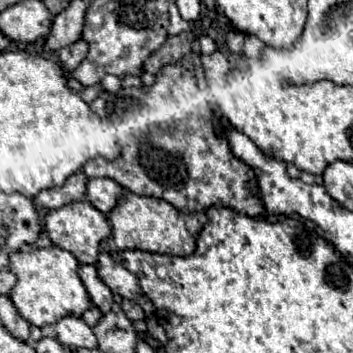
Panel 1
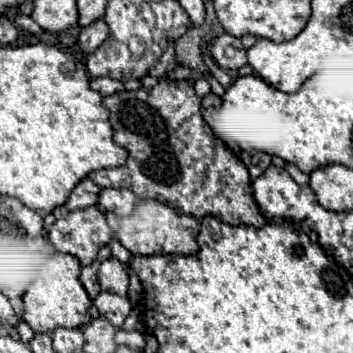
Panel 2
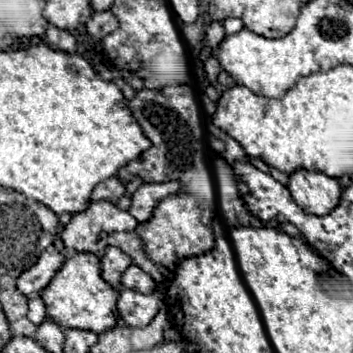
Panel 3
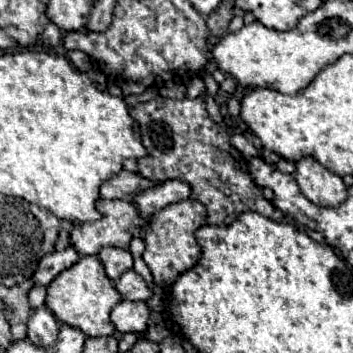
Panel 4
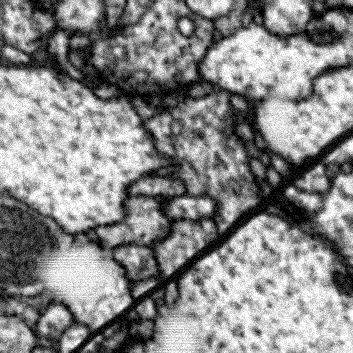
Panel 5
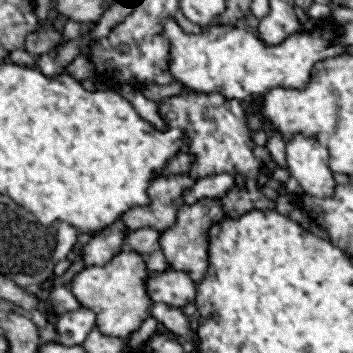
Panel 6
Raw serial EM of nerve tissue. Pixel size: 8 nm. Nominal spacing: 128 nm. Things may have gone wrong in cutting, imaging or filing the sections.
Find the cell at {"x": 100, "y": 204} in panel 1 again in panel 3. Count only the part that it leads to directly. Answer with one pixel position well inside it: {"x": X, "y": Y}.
{"x": 148, "y": 196}

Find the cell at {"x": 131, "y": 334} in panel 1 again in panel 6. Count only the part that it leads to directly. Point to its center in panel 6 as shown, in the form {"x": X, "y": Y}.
{"x": 102, "y": 349}

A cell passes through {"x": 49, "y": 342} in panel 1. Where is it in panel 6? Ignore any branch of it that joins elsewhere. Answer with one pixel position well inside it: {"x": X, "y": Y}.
{"x": 62, "y": 300}

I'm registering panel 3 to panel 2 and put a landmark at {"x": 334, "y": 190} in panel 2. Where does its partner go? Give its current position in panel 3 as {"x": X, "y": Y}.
{"x": 322, "y": 196}

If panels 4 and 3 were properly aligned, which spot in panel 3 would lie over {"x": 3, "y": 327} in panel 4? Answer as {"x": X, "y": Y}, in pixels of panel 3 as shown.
{"x": 11, "y": 324}

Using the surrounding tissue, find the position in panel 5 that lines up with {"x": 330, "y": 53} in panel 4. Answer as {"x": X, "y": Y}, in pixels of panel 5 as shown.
{"x": 335, "y": 59}

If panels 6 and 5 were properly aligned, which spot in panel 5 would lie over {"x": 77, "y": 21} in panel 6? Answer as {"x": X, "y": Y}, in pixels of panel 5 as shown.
{"x": 87, "y": 25}

